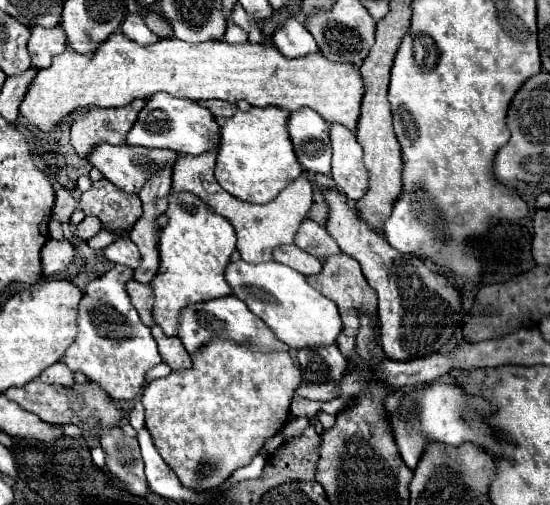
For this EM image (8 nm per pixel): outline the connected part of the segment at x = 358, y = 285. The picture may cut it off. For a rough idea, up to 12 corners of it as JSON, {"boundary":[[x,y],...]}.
{"boundary":[[332,255],[308,277],[332,297],[342,323],[338,349],[356,351],[360,313],[374,321],[376,291],[356,259]]}

